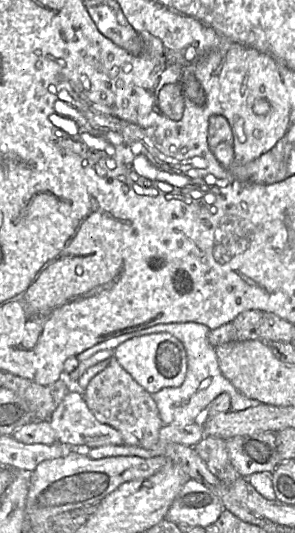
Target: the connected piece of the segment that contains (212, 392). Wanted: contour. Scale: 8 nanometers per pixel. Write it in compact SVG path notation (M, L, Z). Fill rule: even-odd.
M196 322L157 324L137 332L123 334L102 341L81 352L76 357L79 361L84 361L94 353L103 349L114 351L120 344L133 337L155 333L170 333L179 339L185 347L187 354L187 372L185 380L181 386L166 387L154 394L151 394L157 404L164 426L186 425L201 420L206 413L209 404L222 393L229 394L231 399L230 411L233 412L242 411L262 404L257 400L244 396L227 378L224 377L218 364L216 349L208 341L209 331L210 329L207 326Z

